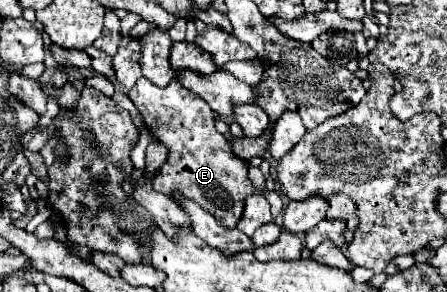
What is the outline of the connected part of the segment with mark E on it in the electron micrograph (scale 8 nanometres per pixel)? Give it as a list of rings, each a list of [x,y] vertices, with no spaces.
[[[146,77],[136,81],[136,85],[128,91],[128,97],[142,113],[148,131],[170,149],[170,157],[154,177],[154,189],[170,195],[170,191],[178,187],[182,195],[194,199],[226,229],[234,229],[242,215],[244,199],[258,191],[248,179],[248,163],[238,159],[224,135],[216,131],[216,117],[210,105],[202,97],[184,89],[178,81],[170,81],[168,87],[160,89]]]

